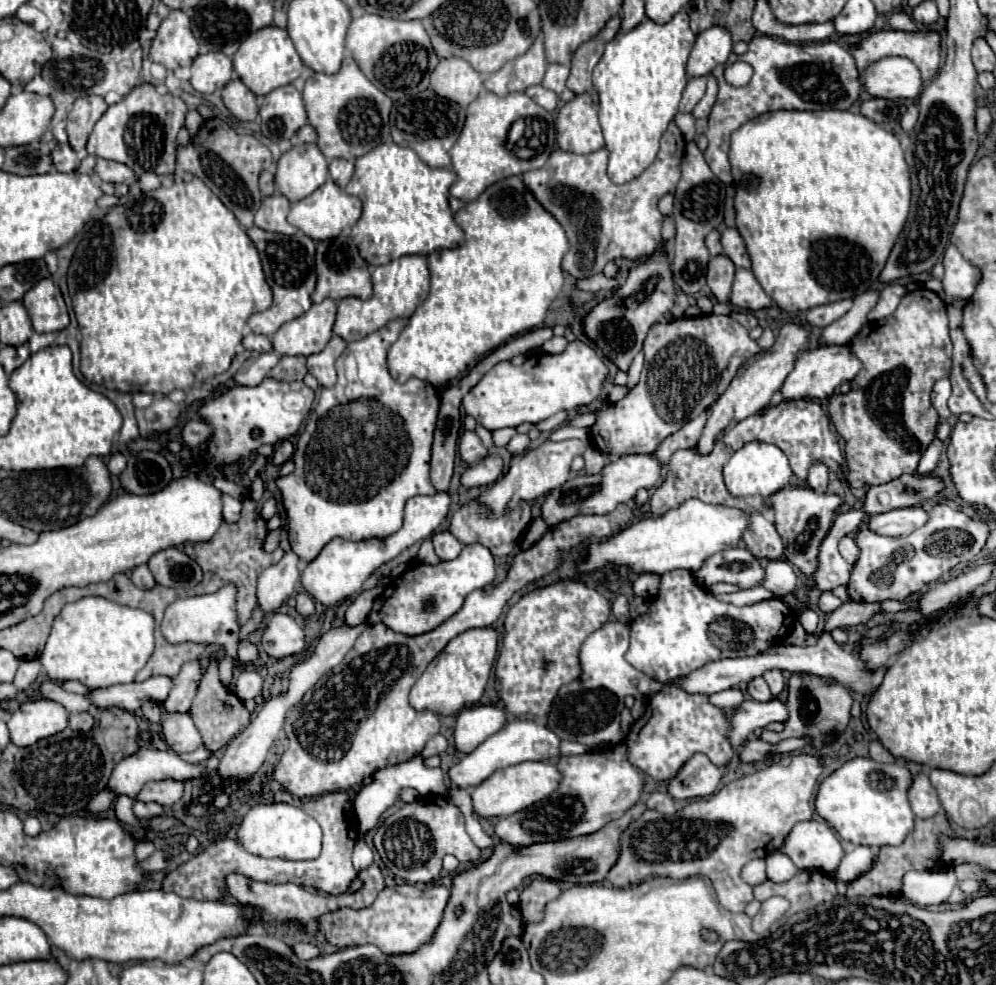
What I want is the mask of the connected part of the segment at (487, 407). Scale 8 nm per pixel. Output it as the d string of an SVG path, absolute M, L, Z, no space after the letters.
M574 341L560 355L532 355L520 367L514 367L510 361L494 365L494 369L490 369L474 389L470 389L462 407L476 419L476 423L490 431L516 427L526 421L538 423L564 409L576 409L596 401L602 395L606 375L608 367L604 359L590 345Z

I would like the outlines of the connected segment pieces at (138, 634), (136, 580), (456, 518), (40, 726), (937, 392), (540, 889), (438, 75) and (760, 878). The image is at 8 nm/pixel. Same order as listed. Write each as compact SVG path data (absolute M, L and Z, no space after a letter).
M102 597L68 603L56 615L40 663L52 681L76 679L86 687L132 683L154 651L154 617L142 609L124 607Z
M138 565L138 567L132 571L130 579L132 579L132 583L134 583L136 587L140 587L140 589L152 589L152 587L156 585L156 581L154 581L154 577L152 577L152 573L150 573L150 569L148 569L146 565Z
M472 499L452 515L450 533L464 545L482 543L492 551L494 557L506 557L512 553L512 549L520 541L524 529L530 525L530 521L532 521L532 515L530 515L530 507L526 503L518 503L516 509L504 513L502 517L488 517L488 509L482 503L478 503L476 499Z
M38 699L34 703L22 703L10 717L8 721L8 731L10 731L10 741L16 747L30 747L32 743L52 737L60 731L64 731L68 727L68 711L62 709L62 705L58 705L56 701L50 699Z
M942 377L934 383L934 389L932 389L932 405L936 407L940 419L948 419L950 417L950 409L948 409L948 397L952 393L952 387L950 387L950 379L948 377Z
M536 877L524 891L520 893L520 913L524 921L538 921L542 917L542 909L546 901L552 901L560 895L560 887L554 881L546 881L544 877Z
M458 57L440 59L434 73L430 75L430 89L440 97L458 101L458 105L462 107L470 105L470 101L478 97L482 87L484 87L482 75L474 71L470 63Z
M754 859L754 861L746 863L744 869L742 869L742 879L750 887L756 887L756 885L764 883L766 881L766 863L764 863L764 859Z

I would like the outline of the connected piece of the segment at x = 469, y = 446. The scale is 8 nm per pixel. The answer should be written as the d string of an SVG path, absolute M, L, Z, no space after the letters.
M464 431L462 433L458 451L460 451L462 461L466 461L468 465L474 465L474 463L482 461L488 455L488 449L482 445L480 437L474 431Z

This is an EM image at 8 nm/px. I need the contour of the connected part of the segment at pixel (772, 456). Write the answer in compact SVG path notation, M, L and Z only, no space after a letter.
M762 441L746 443L724 465L724 483L728 491L736 497L768 497L770 493L776 493L778 489L786 487L790 479L792 479L792 469L788 457L782 453L780 447Z

